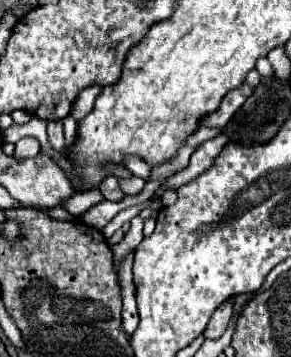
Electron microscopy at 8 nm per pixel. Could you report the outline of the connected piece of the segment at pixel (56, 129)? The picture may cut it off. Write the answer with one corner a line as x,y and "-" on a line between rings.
48,122
48,142
52,144
54,150
62,150
64,148
62,122

